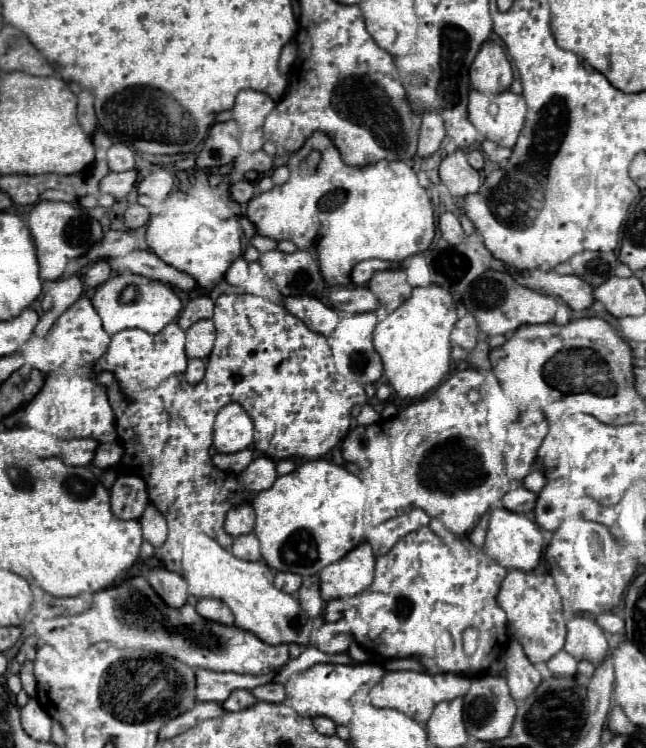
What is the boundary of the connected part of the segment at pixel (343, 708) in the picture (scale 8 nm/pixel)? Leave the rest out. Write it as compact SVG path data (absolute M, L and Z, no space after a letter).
M362 663L356 667L348 665L316 665L304 675L294 675L286 683L286 693L290 689L290 707L302 717L328 717L336 725L350 725L356 701L368 701L370 689L382 679L382 667L374 663Z

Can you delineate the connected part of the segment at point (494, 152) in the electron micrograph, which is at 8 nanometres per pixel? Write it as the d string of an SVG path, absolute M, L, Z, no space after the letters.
M482 139L480 141L480 149L488 155L488 159L490 161L506 161L508 157L510 157L510 149L506 149L506 147L500 147L498 143L494 143L494 141L490 141L490 139Z

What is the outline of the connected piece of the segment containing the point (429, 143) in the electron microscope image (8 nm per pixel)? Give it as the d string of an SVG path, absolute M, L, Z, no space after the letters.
M426 111L422 115L422 131L420 131L420 141L418 141L418 155L420 157L432 155L440 147L444 135L446 135L446 131L444 131L442 115L434 113L434 111Z

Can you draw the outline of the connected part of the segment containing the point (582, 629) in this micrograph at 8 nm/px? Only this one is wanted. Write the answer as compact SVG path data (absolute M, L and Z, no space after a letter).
M574 615L566 621L566 645L564 649L578 659L602 661L608 653L606 633L596 625L590 615Z

